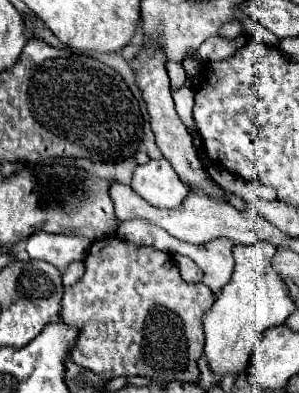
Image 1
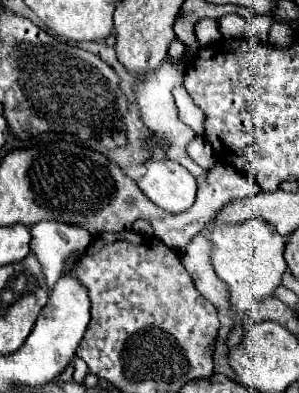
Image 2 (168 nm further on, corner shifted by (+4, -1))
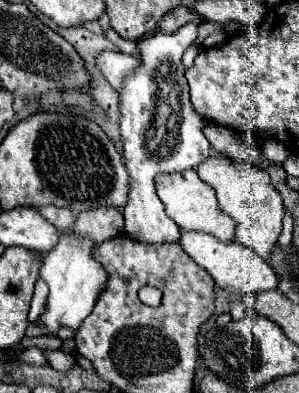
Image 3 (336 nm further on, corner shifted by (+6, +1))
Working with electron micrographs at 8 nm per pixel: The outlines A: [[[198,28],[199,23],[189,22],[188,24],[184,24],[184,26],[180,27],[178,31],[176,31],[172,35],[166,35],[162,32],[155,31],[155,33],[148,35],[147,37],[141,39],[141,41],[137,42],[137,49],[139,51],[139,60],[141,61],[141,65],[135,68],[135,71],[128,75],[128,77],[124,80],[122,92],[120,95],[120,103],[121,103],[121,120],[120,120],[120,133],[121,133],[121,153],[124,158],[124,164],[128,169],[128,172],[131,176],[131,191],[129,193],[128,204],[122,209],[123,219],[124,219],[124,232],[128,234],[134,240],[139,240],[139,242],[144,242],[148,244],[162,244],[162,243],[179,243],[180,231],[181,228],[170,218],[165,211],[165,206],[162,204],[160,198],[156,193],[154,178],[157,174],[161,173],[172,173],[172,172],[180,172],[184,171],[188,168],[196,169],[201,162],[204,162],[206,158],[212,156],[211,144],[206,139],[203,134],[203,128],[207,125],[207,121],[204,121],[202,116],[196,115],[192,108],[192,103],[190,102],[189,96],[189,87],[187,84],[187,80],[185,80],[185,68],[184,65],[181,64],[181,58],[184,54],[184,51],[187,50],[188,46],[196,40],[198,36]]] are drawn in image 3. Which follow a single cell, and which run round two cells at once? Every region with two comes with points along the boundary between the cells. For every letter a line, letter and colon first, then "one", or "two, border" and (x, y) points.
A: one

